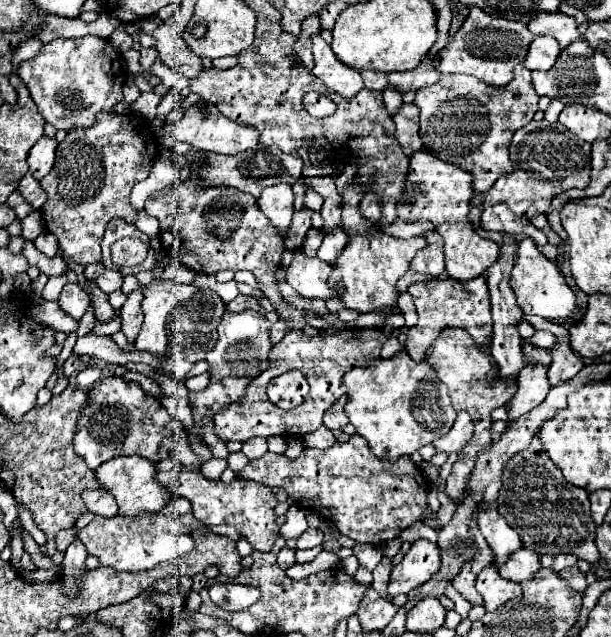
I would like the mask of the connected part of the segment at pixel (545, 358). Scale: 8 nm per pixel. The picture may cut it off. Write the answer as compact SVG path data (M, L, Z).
M523 340L521 352L523 352L525 366L549 366L551 364L551 350L549 348L537 348L529 340Z

